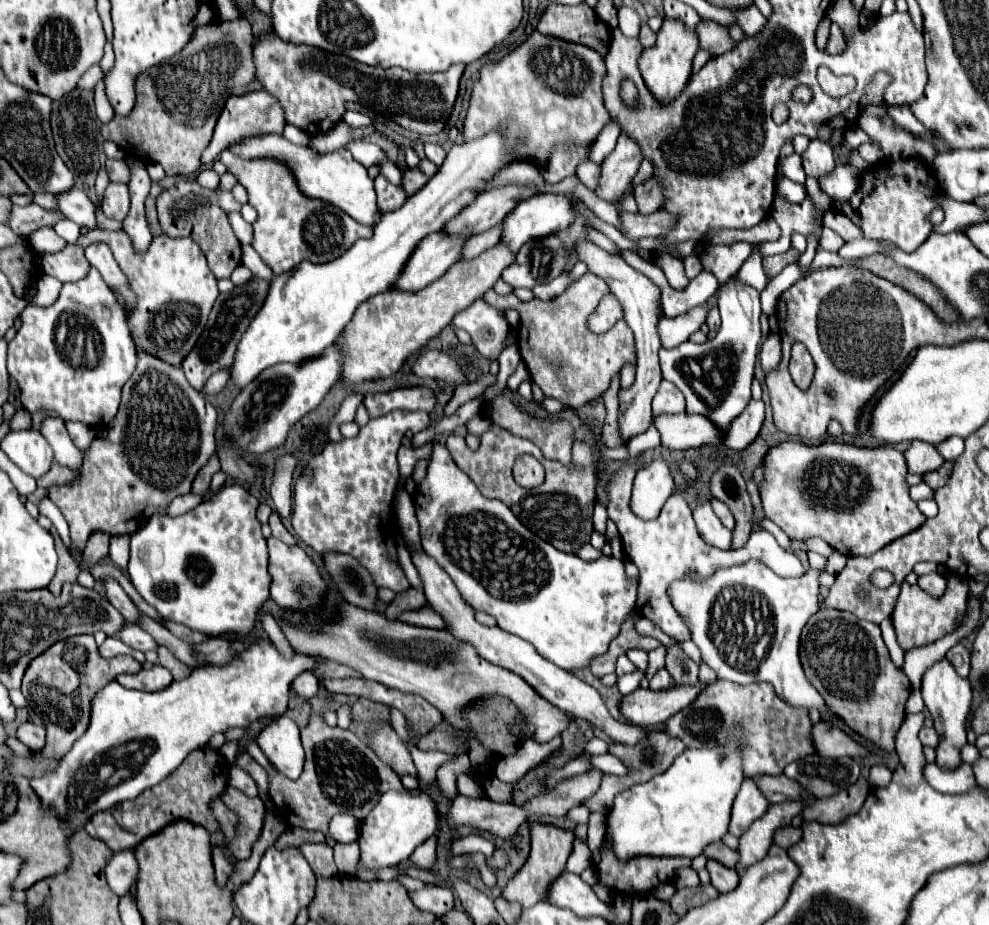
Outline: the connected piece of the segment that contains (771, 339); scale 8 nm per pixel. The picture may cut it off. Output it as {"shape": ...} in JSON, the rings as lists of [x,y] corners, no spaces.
{"shape":[[[770,331],[770,335],[760,347],[760,363],[762,369],[768,373],[778,365],[778,361],[780,361],[780,335],[776,331]]]}

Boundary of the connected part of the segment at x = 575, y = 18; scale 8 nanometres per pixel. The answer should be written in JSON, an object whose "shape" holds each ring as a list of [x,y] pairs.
{"shape":[[[586,3],[548,5],[538,19],[538,31],[570,43],[586,45],[598,51],[602,57],[608,55],[612,39],[612,29],[598,19],[594,9]]]}

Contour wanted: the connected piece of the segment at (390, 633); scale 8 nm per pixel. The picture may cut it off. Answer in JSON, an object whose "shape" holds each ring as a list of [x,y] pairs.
{"shape":[[[342,605],[340,619],[318,629],[292,627],[282,621],[278,621],[278,625],[296,651],[334,659],[352,667],[366,679],[380,681],[406,693],[422,695],[456,727],[466,727],[462,709],[484,693],[500,693],[510,697],[526,717],[524,727],[512,725],[510,729],[514,733],[526,733],[530,739],[540,743],[560,735],[572,719],[572,715],[552,707],[552,703],[536,695],[536,691],[524,679],[510,673],[508,669],[488,663],[476,653],[476,649],[460,643],[444,629],[426,629],[402,621],[388,621],[380,613],[372,613],[354,605]]]}

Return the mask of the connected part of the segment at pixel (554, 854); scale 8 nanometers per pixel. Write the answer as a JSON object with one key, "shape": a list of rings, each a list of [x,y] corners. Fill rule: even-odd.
{"shape":[[[528,821],[528,829],[530,829],[530,845],[532,845],[528,861],[508,881],[506,889],[502,891],[504,899],[518,901],[518,903],[522,903],[522,907],[530,907],[532,903],[544,901],[544,891],[548,889],[548,883],[552,883],[552,879],[556,879],[556,875],[560,875],[560,871],[564,871],[566,861],[572,853],[572,841],[574,841],[574,831],[558,829],[556,825],[550,825],[550,823],[530,823]]]}

